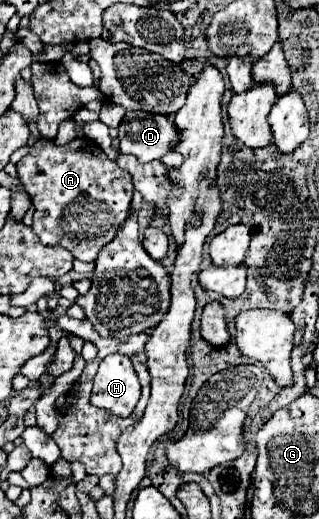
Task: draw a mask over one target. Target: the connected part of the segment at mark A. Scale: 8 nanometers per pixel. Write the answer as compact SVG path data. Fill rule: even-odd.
M43 138L29 148L29 154L17 162L19 180L35 204L33 232L45 246L63 246L77 260L95 262L103 246L115 238L125 218L129 216L129 204L133 196L133 182L127 170L121 170L107 154L89 138L75 138L67 146L53 146L51 140Z

